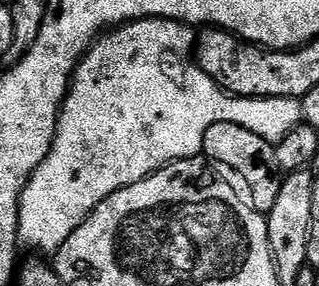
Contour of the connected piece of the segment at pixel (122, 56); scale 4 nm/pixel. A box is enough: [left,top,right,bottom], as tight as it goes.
[19,18,303,256]

